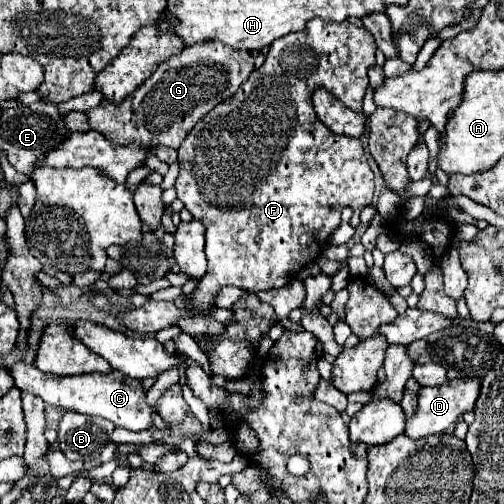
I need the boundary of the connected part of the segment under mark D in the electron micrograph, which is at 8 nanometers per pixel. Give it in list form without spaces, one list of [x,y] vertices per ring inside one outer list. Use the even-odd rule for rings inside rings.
[[[471,376],[447,380],[441,386],[423,386],[419,390],[419,408],[417,408],[417,414],[411,420],[407,420],[405,434],[409,438],[417,440],[417,438],[429,436],[429,434],[441,434],[441,432],[445,432],[447,428],[451,428],[453,424],[457,424],[457,420],[463,414],[473,412],[475,402],[479,398],[479,392],[481,392],[481,380],[479,378],[471,378]]]

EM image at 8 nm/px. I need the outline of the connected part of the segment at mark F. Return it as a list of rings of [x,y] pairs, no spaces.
[[[315,18],[313,22],[309,22],[309,26],[303,30],[303,32],[293,32],[293,34],[287,34],[285,38],[279,38],[277,42],[271,44],[269,48],[269,54],[267,54],[267,60],[261,68],[257,68],[249,80],[241,86],[241,90],[237,90],[237,94],[233,98],[229,98],[229,102],[221,102],[221,106],[215,106],[201,122],[197,122],[197,126],[193,126],[193,130],[187,134],[187,138],[183,140],[181,148],[179,148],[179,162],[181,162],[181,168],[179,168],[179,176],[177,176],[177,182],[175,182],[175,190],[177,190],[177,198],[185,204],[185,208],[193,214],[193,218],[197,218],[207,234],[205,234],[205,254],[207,254],[207,262],[209,262],[209,268],[207,268],[207,274],[201,278],[199,286],[195,288],[195,292],[189,296],[189,310],[193,314],[207,314],[209,310],[215,308],[215,298],[217,294],[221,292],[223,286],[237,286],[237,288],[243,288],[243,290],[249,290],[249,292],[259,292],[259,290],[275,290],[275,288],[283,288],[287,286],[301,268],[307,268],[309,264],[317,262],[323,252],[327,250],[329,246],[329,236],[341,226],[341,210],[345,206],[349,206],[353,210],[353,216],[349,220],[349,224],[353,228],[359,226],[359,212],[363,206],[371,204],[375,185],[373,182],[374,174],[367,164],[367,156],[365,156],[365,150],[363,150],[363,144],[361,140],[357,138],[349,138],[349,136],[337,136],[333,132],[329,132],[325,128],[325,124],[317,118],[315,114],[315,108],[313,108],[313,92],[317,88],[325,88],[327,92],[331,92],[337,100],[341,100],[345,106],[349,106],[355,112],[362,112],[363,96],[365,96],[365,90],[369,86],[369,78],[367,78],[367,70],[371,66],[375,66],[375,52],[377,52],[377,46],[375,46],[375,40],[371,36],[369,30],[361,28],[361,26],[355,26],[351,22],[341,22],[341,24],[333,24],[333,22],[325,22],[321,18]]]

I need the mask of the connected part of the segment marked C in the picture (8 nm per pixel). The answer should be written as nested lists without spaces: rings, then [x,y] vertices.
[[[27,362],[13,364],[15,386],[21,390],[29,390],[31,394],[43,398],[45,404],[59,406],[65,410],[81,412],[85,416],[101,416],[111,420],[119,428],[127,428],[131,432],[149,430],[153,426],[155,408],[147,404],[147,390],[141,382],[133,382],[133,378],[125,378],[125,374],[111,370],[109,374],[79,374],[73,378],[57,378],[55,374],[45,374]]]

